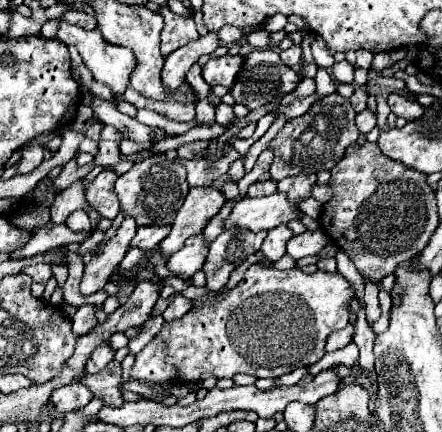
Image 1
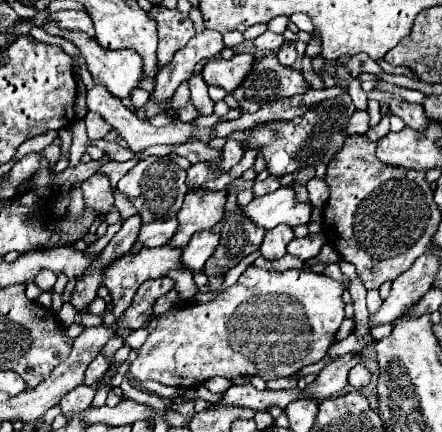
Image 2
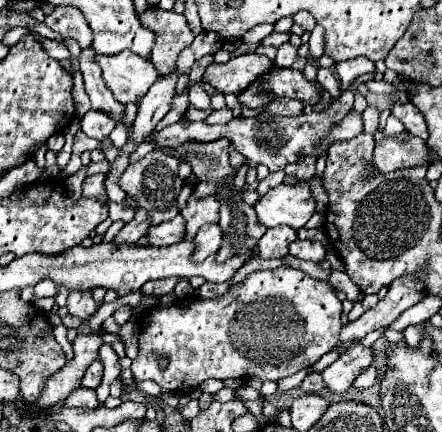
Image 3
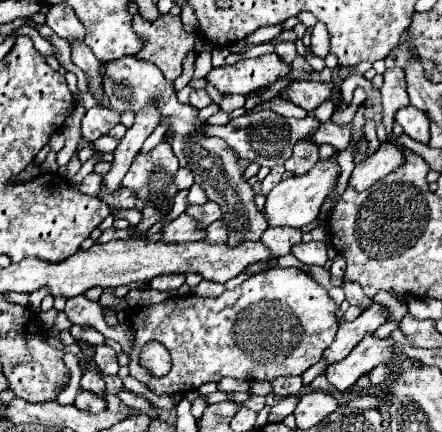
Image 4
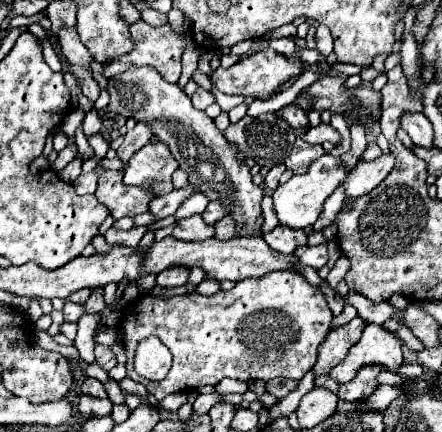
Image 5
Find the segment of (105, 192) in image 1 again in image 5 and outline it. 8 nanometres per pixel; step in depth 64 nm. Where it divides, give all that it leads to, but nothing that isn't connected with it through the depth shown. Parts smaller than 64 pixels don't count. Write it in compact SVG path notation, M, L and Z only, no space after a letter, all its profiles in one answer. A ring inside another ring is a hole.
M90 172L90 174L78 176L72 184L74 184L78 194L94 194L96 192L96 184L98 184L98 174Z

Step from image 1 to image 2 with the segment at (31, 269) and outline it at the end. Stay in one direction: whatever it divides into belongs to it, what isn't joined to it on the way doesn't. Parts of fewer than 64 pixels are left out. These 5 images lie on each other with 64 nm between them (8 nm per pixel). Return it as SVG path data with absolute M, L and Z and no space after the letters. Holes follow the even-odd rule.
M38 272L34 284L36 284L40 290L52 290L54 282L56 282L56 274L54 274L54 272Z

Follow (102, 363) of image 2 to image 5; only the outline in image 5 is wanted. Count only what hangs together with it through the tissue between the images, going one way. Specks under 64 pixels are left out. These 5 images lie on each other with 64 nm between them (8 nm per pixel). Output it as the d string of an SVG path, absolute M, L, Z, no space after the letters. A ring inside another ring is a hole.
M86 378L82 382L82 392L84 394L90 394L90 396L96 396L96 398L106 398L106 390L104 390L104 384L96 378Z

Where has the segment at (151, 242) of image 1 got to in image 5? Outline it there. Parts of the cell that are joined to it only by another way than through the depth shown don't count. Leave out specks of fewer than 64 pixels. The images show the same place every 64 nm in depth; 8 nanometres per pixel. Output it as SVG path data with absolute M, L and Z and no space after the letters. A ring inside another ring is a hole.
M198 214L180 218L172 230L172 238L186 240L186 242L196 242L196 240L206 240L214 236L214 228L208 226Z

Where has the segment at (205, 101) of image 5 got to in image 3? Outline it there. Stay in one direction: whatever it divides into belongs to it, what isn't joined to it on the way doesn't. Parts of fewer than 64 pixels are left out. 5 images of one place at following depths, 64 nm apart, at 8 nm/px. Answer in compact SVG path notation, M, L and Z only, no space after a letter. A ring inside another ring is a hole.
M194 82L188 90L188 98L190 98L190 104L198 110L210 110L210 96L206 94L202 82Z

